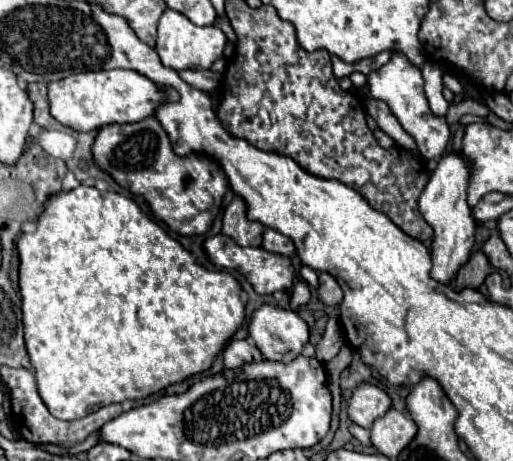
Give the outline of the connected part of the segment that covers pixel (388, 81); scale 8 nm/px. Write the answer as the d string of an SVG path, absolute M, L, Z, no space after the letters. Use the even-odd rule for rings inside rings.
M394 53L386 65L382 65L376 71L370 71L370 75L368 75L368 93L370 93L372 99L384 101L390 107L392 115L400 121L402 129L408 135L414 137L414 141L416 141L422 157L426 157L426 159L438 159L448 149L450 127L448 127L448 123L446 123L444 117L432 115L432 111L428 107L428 101L426 101L426 95L424 95L422 73L420 73L420 69L416 69L406 59L406 55Z

